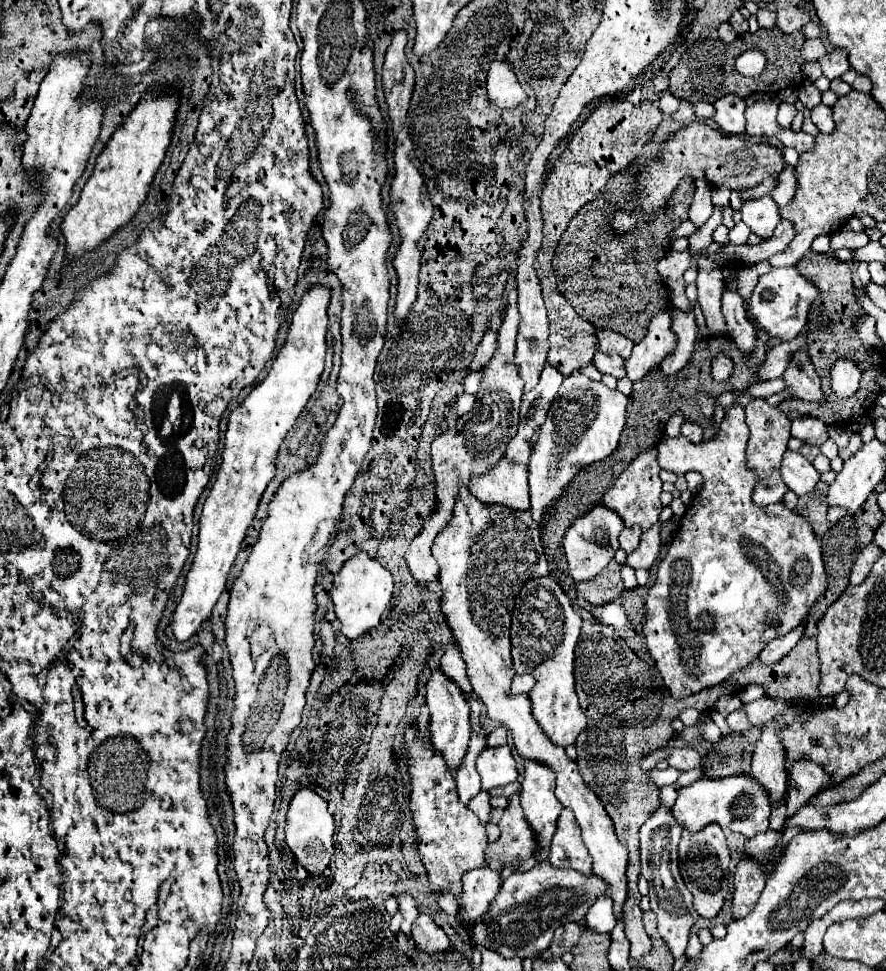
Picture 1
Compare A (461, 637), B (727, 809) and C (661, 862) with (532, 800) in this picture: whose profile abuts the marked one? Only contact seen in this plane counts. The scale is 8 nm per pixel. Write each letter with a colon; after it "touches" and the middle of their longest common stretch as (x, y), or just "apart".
A: touches (554, 778)
B: apart
C: apart

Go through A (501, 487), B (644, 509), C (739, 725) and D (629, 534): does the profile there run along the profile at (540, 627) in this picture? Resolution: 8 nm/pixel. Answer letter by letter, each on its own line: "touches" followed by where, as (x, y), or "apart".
A: apart
B: apart
C: apart
D: apart

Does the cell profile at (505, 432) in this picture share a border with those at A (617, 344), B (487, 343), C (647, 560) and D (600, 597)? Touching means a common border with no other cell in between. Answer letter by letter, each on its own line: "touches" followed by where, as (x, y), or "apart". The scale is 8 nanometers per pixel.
A: apart
B: touches (486, 361)
C: apart
D: apart

